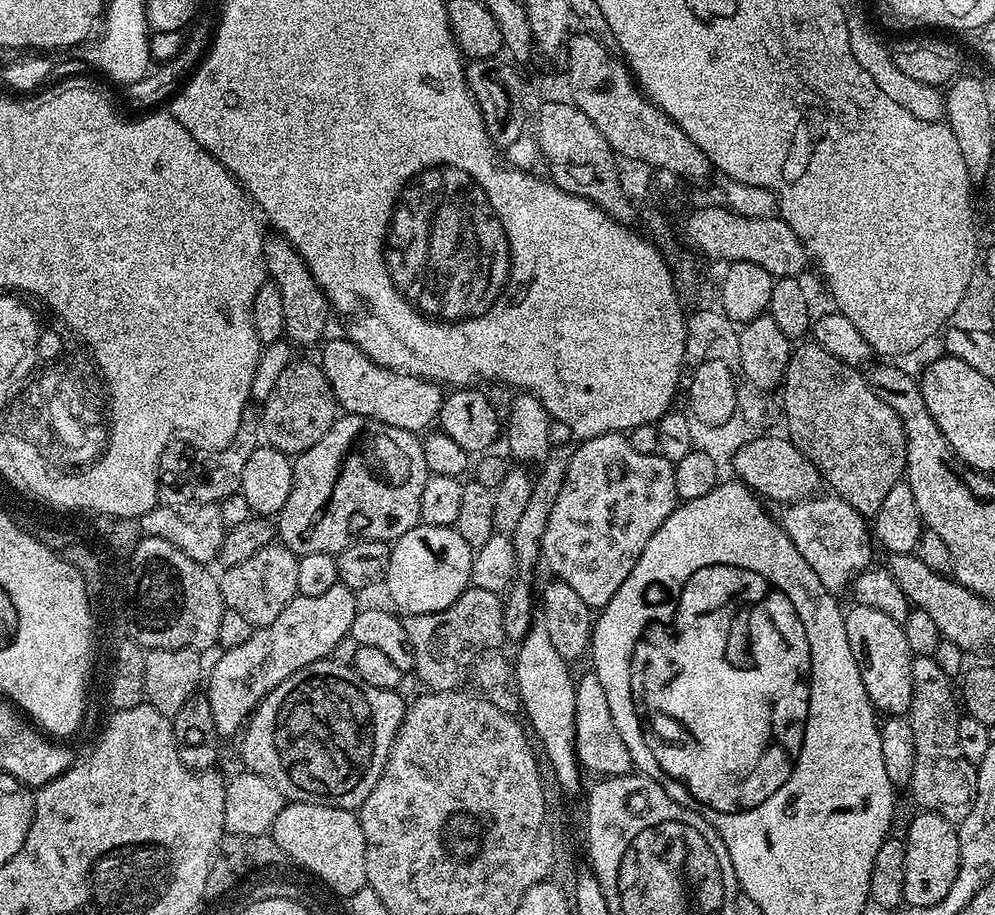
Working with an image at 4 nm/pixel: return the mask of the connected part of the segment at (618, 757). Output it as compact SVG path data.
M588 670L584 677L576 680L576 751L580 767L585 773L593 772L593 777L633 775L634 765L618 726L614 726L614 714L610 714L610 702L606 702L606 690L598 682L595 671Z

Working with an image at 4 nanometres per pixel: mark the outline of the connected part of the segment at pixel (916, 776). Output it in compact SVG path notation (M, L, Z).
M935 656L915 657L912 662L912 701L906 713L910 730L914 730L914 754L916 755L910 791L923 811L936 812L942 818L953 822L962 821L966 818L966 814L970 814L976 797L977 765L970 763L966 754L962 754L962 749L958 746L958 722L961 715L962 708L958 703L958 692L954 687L953 677L942 674Z

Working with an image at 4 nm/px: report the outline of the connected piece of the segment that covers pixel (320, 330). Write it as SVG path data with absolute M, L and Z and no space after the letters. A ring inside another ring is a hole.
M265 235L264 257L271 283L276 284L278 291L282 294L284 336L296 346L301 344L302 347L308 348L311 344L319 345L325 339L324 331L328 328L328 312L330 316L328 296L318 286L314 274L310 274L298 250L294 250L294 246L284 236Z

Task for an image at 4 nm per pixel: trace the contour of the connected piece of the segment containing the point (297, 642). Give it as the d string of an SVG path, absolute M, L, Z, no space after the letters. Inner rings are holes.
M342 583L330 586L326 594L317 594L314 598L297 594L286 610L270 622L270 626L255 629L242 646L226 648L219 653L221 656L217 658L216 665L213 668L211 665L206 676L206 695L210 702L210 714L214 714L214 726L221 737L228 738L236 731L237 735L266 694L286 682L290 674L316 660L331 657L334 646L351 633L358 611L356 596L353 589Z

